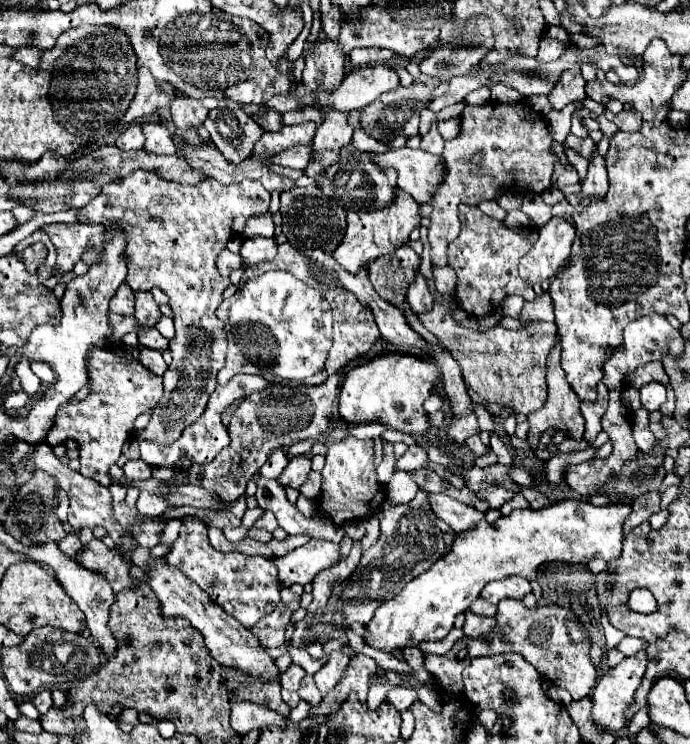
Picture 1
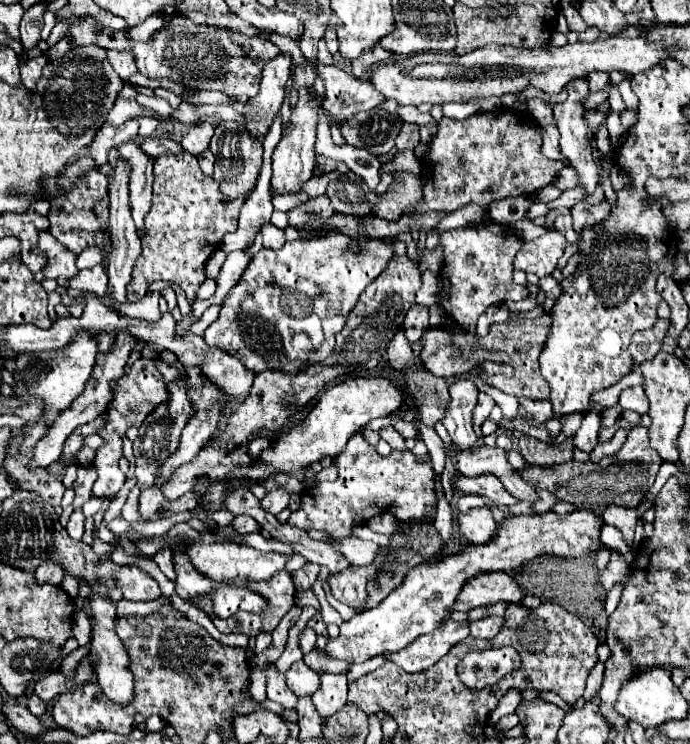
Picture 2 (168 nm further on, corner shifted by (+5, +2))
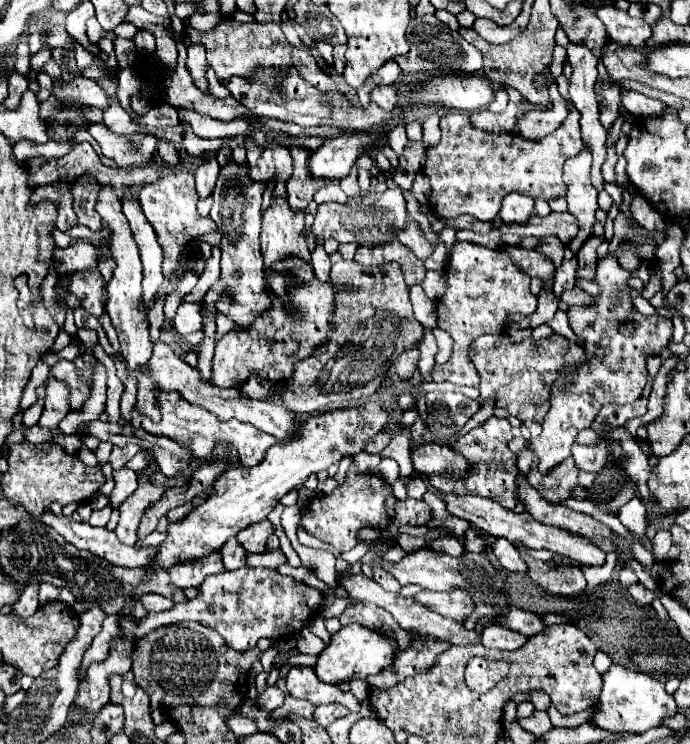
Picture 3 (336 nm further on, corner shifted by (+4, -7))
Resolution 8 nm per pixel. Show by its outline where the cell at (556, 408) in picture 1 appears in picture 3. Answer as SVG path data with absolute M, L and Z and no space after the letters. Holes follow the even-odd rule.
M569 456L569 460L563 460L549 472L539 472L537 462L533 462L531 470L527 472L529 484L549 502L559 502L571 496L571 490L577 486L577 466L575 460Z

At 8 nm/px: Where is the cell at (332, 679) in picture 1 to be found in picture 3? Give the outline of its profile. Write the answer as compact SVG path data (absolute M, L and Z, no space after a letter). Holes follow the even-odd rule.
M325 704L325 706L315 708L315 722L319 726L325 726L325 724L331 724L333 720L337 720L337 718L347 716L347 714L349 714L349 710L341 704Z

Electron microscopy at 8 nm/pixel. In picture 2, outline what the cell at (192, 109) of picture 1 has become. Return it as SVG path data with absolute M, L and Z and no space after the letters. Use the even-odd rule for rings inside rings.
M204 123L194 125L194 127L188 131L188 135L184 137L182 147L184 147L184 151L192 153L194 157L202 157L202 153L210 147L212 135L214 135L214 127L212 127L212 125L204 125Z

